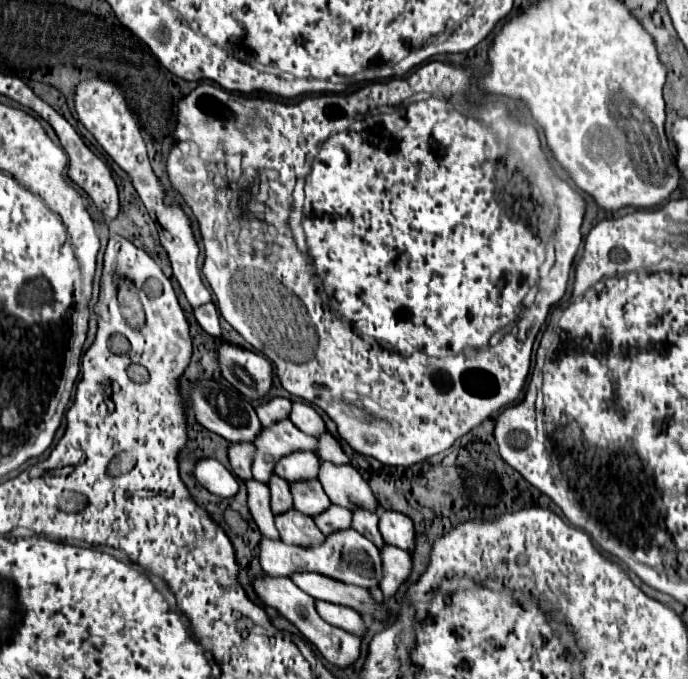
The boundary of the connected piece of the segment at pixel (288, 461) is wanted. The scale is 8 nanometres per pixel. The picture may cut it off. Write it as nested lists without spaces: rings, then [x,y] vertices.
[[[299,452],[283,458],[275,472],[289,484],[295,482],[311,482],[319,478],[319,460],[309,452]]]

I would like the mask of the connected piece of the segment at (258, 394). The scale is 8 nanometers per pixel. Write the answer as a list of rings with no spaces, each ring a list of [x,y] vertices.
[[[223,342],[219,346],[223,378],[249,400],[263,400],[273,384],[273,364],[251,350]]]

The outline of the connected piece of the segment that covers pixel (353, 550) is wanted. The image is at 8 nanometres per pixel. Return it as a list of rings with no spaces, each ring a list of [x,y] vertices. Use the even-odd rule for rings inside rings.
[[[355,530],[335,532],[327,536],[327,540],[317,548],[295,548],[289,544],[283,544],[283,540],[261,540],[261,566],[269,576],[277,578],[291,578],[297,572],[317,572],[321,576],[329,576],[333,580],[341,580],[345,584],[361,586],[365,590],[379,588],[383,578],[383,564],[381,554],[371,540],[361,536]]]

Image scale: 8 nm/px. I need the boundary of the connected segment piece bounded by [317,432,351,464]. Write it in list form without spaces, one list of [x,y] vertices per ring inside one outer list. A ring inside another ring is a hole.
[[[325,432],[325,434],[317,440],[317,444],[319,444],[319,454],[321,454],[323,460],[327,460],[327,462],[331,462],[331,464],[351,464],[349,456],[343,452],[341,444],[339,444],[329,432]]]

